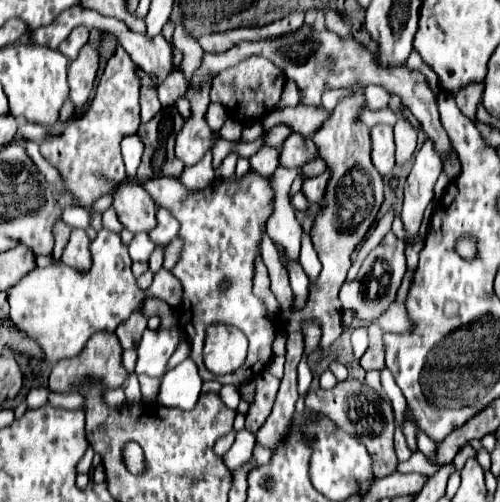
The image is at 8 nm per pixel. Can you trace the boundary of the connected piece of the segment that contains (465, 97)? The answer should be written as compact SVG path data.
M474 83L474 85L466 85L466 89L460 89L458 93L454 93L454 99L456 99L456 105L458 109L474 119L476 117L476 105L480 103L482 99L482 85L484 83Z

